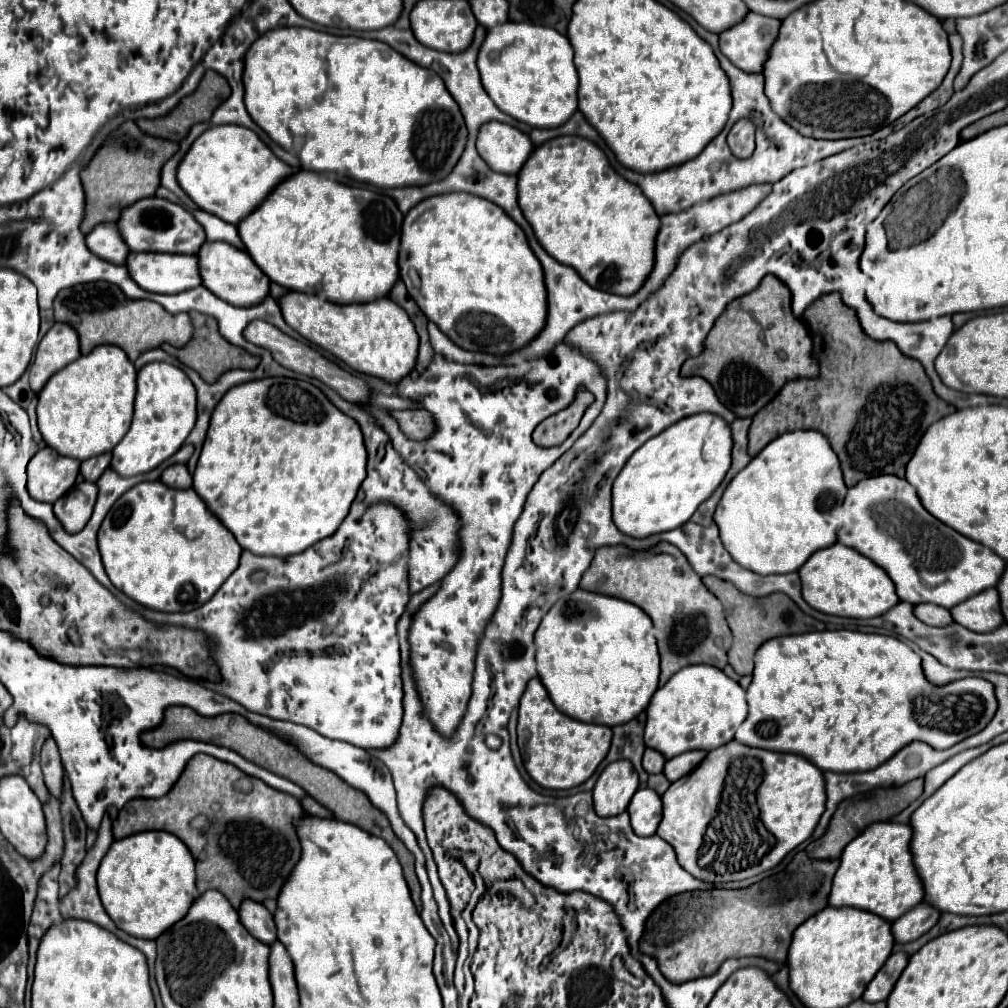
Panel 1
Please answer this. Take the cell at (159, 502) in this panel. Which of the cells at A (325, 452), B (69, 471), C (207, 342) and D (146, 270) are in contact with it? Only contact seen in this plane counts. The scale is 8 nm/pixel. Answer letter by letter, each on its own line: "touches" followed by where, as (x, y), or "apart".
A: touches (217, 517)
B: apart
C: apart
D: apart

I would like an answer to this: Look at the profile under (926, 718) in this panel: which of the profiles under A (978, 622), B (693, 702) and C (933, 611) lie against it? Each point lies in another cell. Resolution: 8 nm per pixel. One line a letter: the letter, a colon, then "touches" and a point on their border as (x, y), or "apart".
A: apart
B: touches (739, 726)
C: apart

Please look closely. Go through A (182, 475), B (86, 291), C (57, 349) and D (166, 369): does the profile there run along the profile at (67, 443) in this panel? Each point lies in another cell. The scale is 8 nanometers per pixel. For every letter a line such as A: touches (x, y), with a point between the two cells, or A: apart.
A: apart
B: touches (112, 344)
C: touches (56, 372)
D: touches (132, 413)

